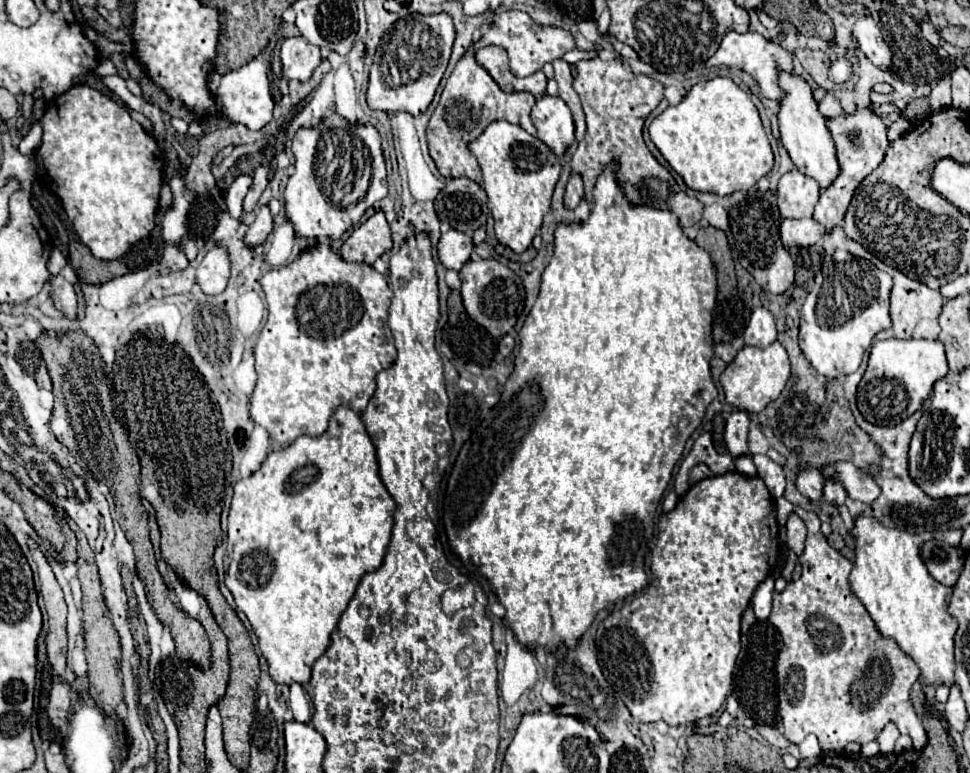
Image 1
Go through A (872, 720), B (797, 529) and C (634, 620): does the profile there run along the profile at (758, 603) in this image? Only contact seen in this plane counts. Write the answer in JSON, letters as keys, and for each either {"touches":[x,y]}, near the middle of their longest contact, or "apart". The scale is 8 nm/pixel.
{"A":{"touches":[772,605]},"B":"apart","C":{"touches":[757,586]}}

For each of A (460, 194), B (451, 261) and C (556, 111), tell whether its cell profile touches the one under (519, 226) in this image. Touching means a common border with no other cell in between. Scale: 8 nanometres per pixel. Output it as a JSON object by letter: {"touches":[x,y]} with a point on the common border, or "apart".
{"A":{"touches":[486,198]},"B":"apart","C":{"touches":[547,146]}}

